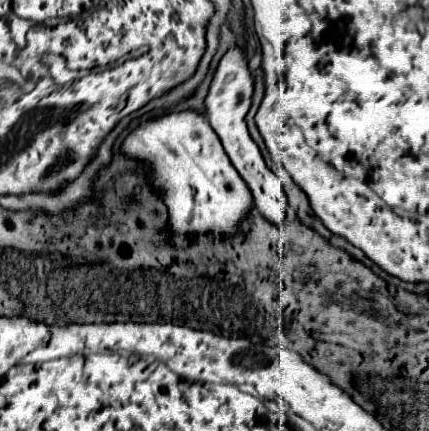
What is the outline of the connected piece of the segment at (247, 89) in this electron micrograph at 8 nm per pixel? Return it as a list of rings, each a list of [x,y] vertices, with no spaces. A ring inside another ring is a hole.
[[[230,47],[224,57],[218,63],[218,69],[214,73],[212,85],[208,89],[208,95],[204,99],[204,107],[206,107],[206,117],[210,127],[214,129],[214,133],[220,137],[226,155],[230,157],[234,169],[240,173],[240,177],[244,177],[244,181],[248,183],[248,187],[254,191],[254,201],[256,201],[256,211],[270,221],[276,227],[284,227],[286,223],[286,211],[288,211],[288,197],[286,191],[280,183],[280,179],[266,167],[258,145],[254,143],[254,139],[248,133],[246,127],[246,113],[250,109],[252,103],[252,93],[254,93],[254,77],[248,69],[248,59],[246,59],[246,51],[244,47]]]

